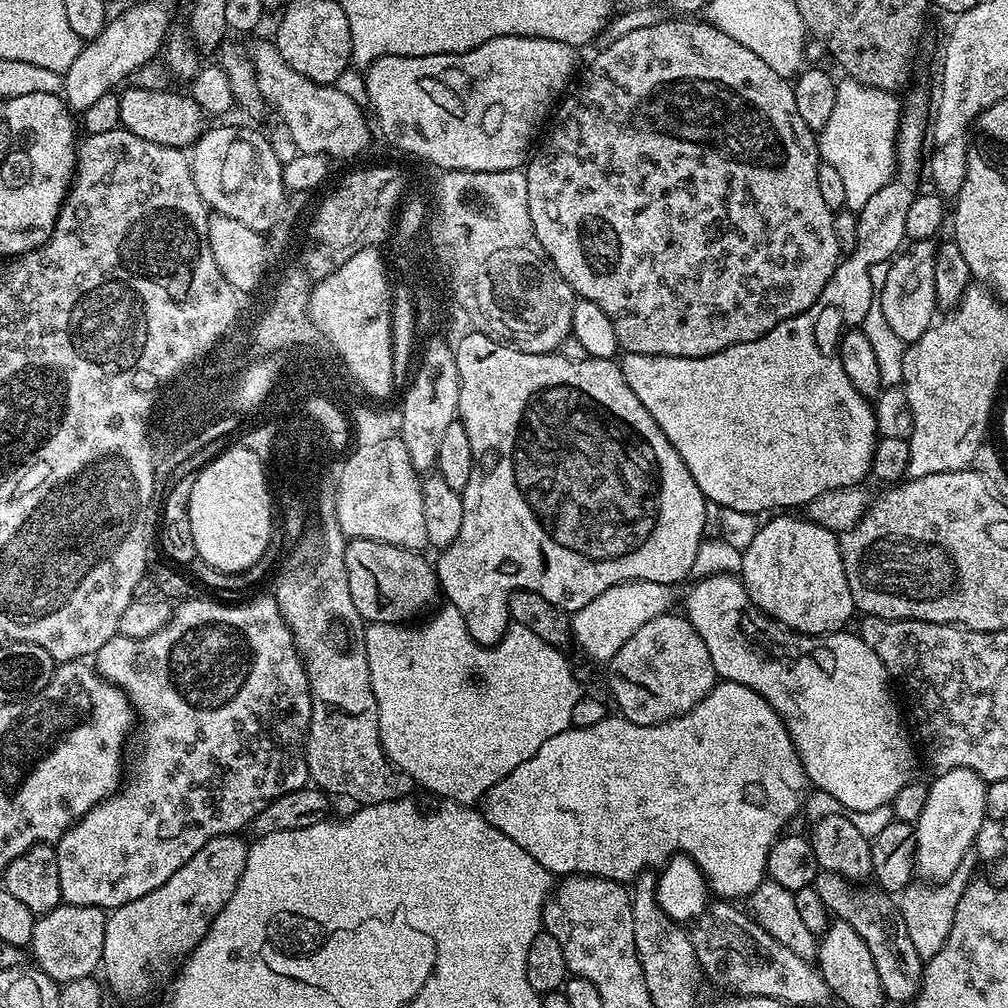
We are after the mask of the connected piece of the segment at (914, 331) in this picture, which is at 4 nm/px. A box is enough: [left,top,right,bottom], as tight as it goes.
[878,239,938,344]

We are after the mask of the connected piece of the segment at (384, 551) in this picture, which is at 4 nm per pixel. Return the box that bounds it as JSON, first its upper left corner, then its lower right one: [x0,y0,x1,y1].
[344,539,438,625]

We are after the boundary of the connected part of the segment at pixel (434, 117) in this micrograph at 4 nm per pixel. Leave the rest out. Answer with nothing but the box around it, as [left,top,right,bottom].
[363,36,577,172]

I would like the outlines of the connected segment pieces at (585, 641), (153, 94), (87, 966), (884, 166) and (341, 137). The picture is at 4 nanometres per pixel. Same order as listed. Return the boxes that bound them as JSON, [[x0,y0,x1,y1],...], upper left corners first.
[[570,580,673,662],[119,87,206,149],[30,902,107,985],[818,78,902,210],[250,43,372,160]]

